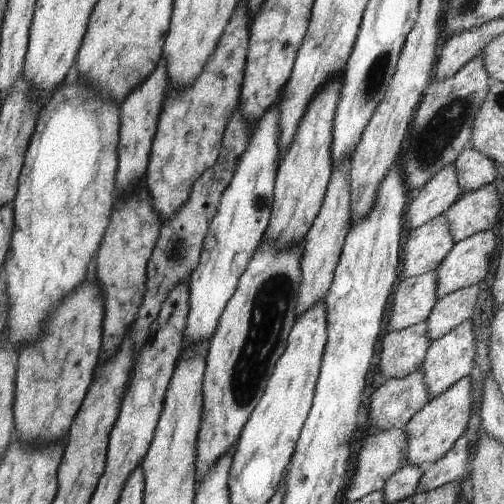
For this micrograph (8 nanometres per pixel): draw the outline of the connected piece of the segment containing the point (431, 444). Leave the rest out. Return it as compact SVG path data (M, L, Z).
M470 376L462 377L454 386L445 390L440 396L433 398L426 406L419 410L402 429L407 434L407 462L419 467L440 460L454 443L466 433L466 425L472 414L472 394Z

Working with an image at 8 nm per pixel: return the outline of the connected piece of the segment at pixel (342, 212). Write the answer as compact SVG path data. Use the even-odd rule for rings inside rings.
M349 157L342 167L331 174L320 212L314 219L312 228L306 233L300 261L301 283L295 306L297 318L325 299L331 287L346 235L352 225L351 188L349 187L351 160L352 157Z

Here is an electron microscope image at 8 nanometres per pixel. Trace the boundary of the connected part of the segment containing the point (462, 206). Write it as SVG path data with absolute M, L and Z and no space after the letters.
M495 184L477 191L465 191L445 212L454 242L460 242L482 231L496 230L500 223L503 200Z

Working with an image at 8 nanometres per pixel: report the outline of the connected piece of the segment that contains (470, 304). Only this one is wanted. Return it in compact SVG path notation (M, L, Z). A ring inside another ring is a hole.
M472 285L438 299L427 318L427 337L432 341L452 332L460 323L470 321L480 287Z

